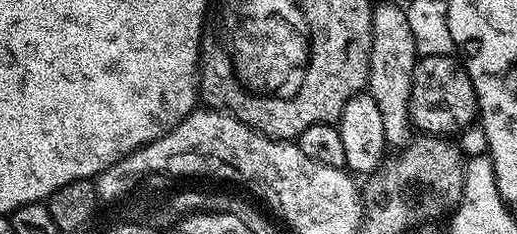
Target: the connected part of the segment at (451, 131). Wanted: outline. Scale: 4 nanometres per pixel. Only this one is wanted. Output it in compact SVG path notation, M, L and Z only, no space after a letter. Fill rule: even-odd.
M424 55L413 69L413 89L409 103L411 125L416 132L424 131L427 137L459 135L472 122L476 122L479 102L466 66L449 55Z

